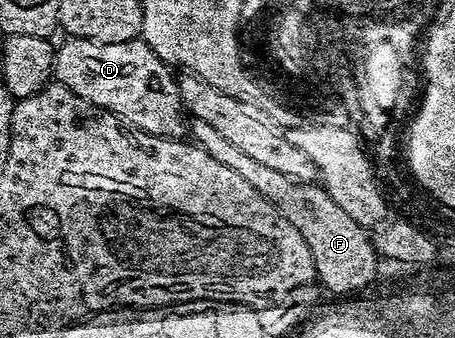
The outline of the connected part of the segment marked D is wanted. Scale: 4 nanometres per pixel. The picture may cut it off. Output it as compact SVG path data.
M66 38L54 54L53 79L92 106L118 117L123 124L153 136L178 138L184 132L184 109L171 69L139 38L128 42L92 42Z

